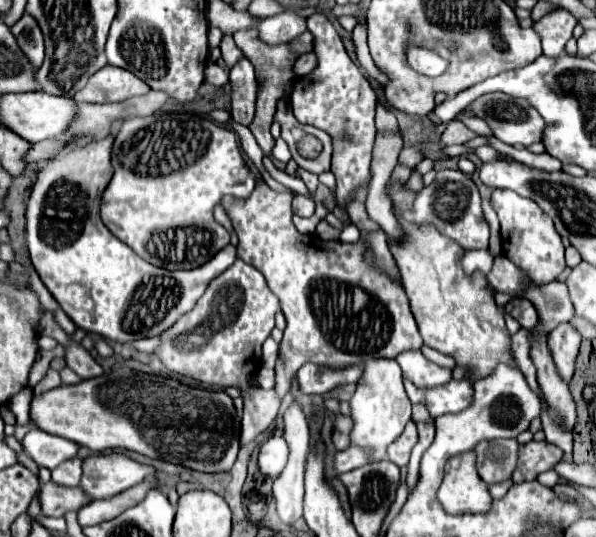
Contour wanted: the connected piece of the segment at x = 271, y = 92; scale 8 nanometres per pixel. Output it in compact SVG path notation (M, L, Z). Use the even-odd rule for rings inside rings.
M248 29L248 31L236 31L236 33L234 33L234 43L236 43L236 47L238 47L238 49L240 49L240 51L252 61L252 65L254 65L254 69L256 69L256 75L264 79L264 87L262 87L260 93L258 93L256 117L254 117L254 121L252 121L252 125L250 125L250 131L252 131L252 135L256 137L258 145L262 147L264 155L266 155L266 157L272 157L274 137L270 135L270 125L272 125L272 121L274 121L276 101L282 99L282 97L286 97L286 95L290 93L290 85L292 85L294 79L296 79L294 71L292 71L294 59L292 59L292 53L290 53L288 45L268 47L268 45L264 45L264 43L258 39L258 35L256 35L254 29Z

